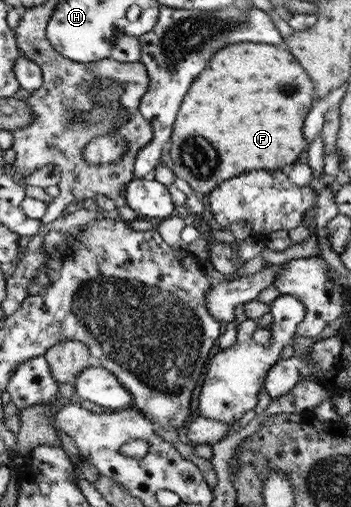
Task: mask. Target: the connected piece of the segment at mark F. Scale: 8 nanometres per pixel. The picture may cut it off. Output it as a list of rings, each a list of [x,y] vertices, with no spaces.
[[[242,42],[225,46],[221,50],[217,50],[209,60],[207,68],[193,81],[189,89],[187,102],[183,102],[183,110],[179,110],[177,121],[174,123],[174,133],[170,138],[171,149],[168,150],[169,158],[173,162],[174,175],[181,180],[185,180],[187,184],[194,190],[194,192],[201,197],[208,195],[211,190],[218,184],[222,184],[228,178],[239,176],[253,170],[282,170],[286,165],[295,163],[302,153],[308,153],[310,144],[305,136],[303,136],[303,124],[305,124],[305,116],[311,110],[313,104],[313,94],[315,94],[315,83],[311,81],[307,71],[299,65],[299,61],[295,59],[291,51],[284,50],[278,45],[271,44],[257,44],[255,42]]]

